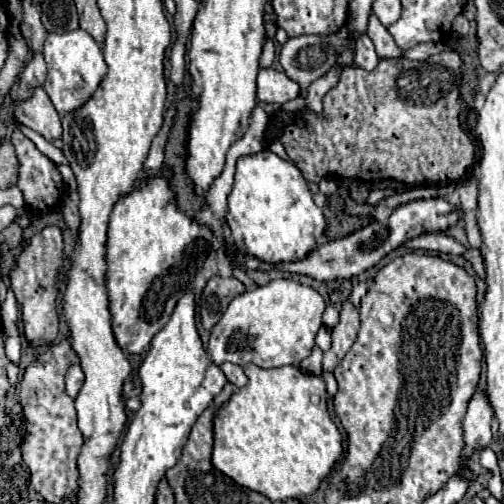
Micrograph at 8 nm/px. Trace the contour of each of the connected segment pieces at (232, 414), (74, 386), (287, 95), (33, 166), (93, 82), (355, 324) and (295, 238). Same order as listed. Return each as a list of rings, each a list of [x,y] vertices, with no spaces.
[[[247,365],[243,371],[247,375],[247,385],[237,389],[213,417],[213,467],[231,477],[241,487],[257,491],[271,501],[315,493],[343,451],[341,433],[327,411],[327,391],[323,377],[305,375],[301,369],[291,365],[281,369],[261,369],[257,365]]]
[[[73,363],[69,369],[67,369],[67,375],[65,375],[65,383],[67,383],[67,393],[69,397],[77,397],[81,385],[83,385],[83,371],[81,371],[81,365],[79,363]]]
[[[267,67],[267,69],[259,71],[257,97],[261,103],[283,105],[283,103],[299,97],[299,85],[295,81],[289,81],[283,71]]]
[[[19,129],[13,131],[11,143],[19,157],[19,183],[25,203],[31,211],[55,207],[63,195],[63,181],[55,165],[29,141]]]
[[[75,29],[67,33],[51,33],[45,41],[43,55],[47,61],[47,81],[43,87],[59,113],[69,113],[81,107],[95,93],[107,69],[101,47],[83,29]]]
[[[345,301],[343,309],[341,309],[341,321],[331,331],[333,345],[323,357],[323,371],[331,371],[331,373],[335,371],[335,367],[343,361],[343,357],[351,349],[351,345],[357,337],[357,331],[359,331],[359,311],[349,301]]]
[[[269,149],[259,151],[255,155],[245,155],[237,159],[237,171],[235,171],[235,183],[227,197],[227,215],[225,221],[231,229],[231,237],[235,245],[269,263],[279,261],[297,261],[305,257],[311,249],[317,247],[317,241],[323,237],[325,231],[325,217],[323,211],[313,203],[311,191],[307,187],[305,177],[301,175],[299,167],[293,161],[281,159],[279,155],[271,153]]]

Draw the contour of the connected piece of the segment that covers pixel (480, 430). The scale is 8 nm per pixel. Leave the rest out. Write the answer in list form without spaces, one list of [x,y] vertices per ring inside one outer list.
[[[477,387],[477,391],[473,393],[469,407],[467,407],[467,415],[463,421],[463,431],[465,431],[465,443],[467,447],[463,449],[463,457],[467,459],[473,449],[483,449],[489,445],[491,437],[493,437],[493,411],[487,399],[487,393]]]

